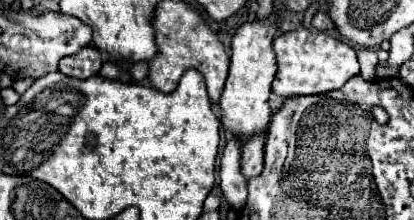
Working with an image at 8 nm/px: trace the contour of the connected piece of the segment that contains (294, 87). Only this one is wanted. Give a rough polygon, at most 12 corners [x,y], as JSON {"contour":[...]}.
{"contour":[[316,29],[274,39],[280,97],[322,95],[360,73],[348,43]]}

